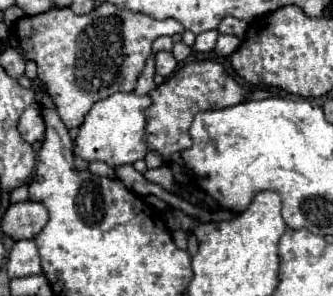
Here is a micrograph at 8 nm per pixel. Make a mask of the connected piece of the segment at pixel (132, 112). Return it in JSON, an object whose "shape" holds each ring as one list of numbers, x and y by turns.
{"shape":[[114,93,98,101,84,117,78,137,74,139,74,155,84,161,102,161,110,167,132,165,138,159,144,159,148,153,144,139,144,111,150,107,148,95,134,93]]}

